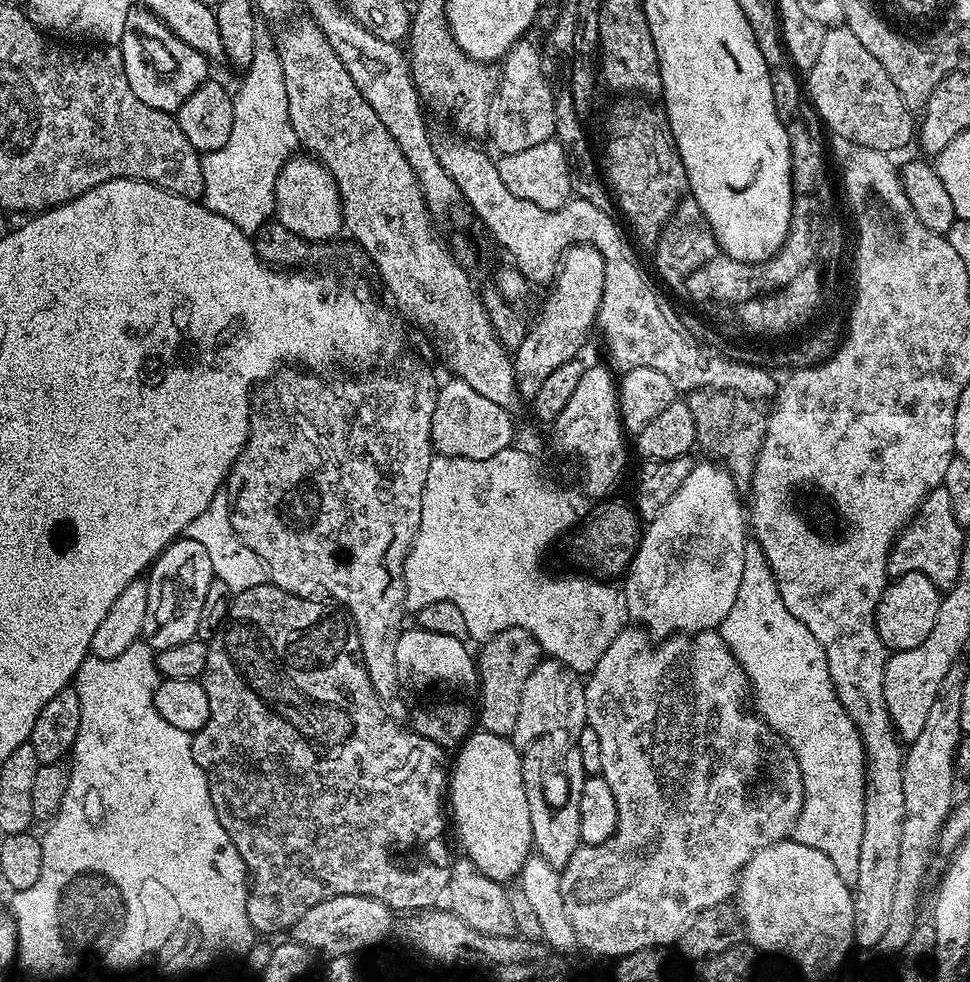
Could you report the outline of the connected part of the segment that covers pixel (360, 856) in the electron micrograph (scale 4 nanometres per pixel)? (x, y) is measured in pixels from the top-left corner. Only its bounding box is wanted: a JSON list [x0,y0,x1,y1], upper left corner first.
[155,582,452,933]

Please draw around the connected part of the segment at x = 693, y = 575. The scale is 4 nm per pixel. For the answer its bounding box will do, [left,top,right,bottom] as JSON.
[622,462,746,638]

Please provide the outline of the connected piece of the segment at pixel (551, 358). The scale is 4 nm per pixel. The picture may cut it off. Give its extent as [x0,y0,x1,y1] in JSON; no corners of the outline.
[512,244,605,402]

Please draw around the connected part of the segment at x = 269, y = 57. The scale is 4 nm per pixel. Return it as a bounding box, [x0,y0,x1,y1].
[203,13,298,236]

